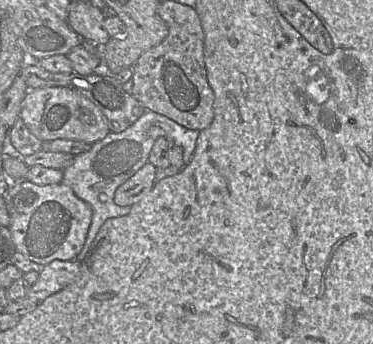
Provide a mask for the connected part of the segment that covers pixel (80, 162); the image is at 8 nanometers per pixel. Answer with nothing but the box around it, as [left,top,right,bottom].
[62,110,200,263]

